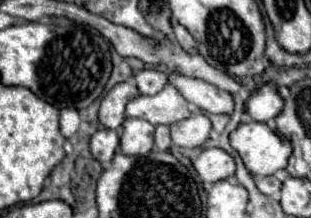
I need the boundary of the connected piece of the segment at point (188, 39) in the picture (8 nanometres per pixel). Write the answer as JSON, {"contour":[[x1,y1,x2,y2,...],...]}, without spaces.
{"contour":[[173,19,173,31,175,31,175,37,177,37,177,43,187,51,187,53,197,53,197,49,195,49,195,39,189,35,189,31,183,27,183,25,179,25,175,19]]}

